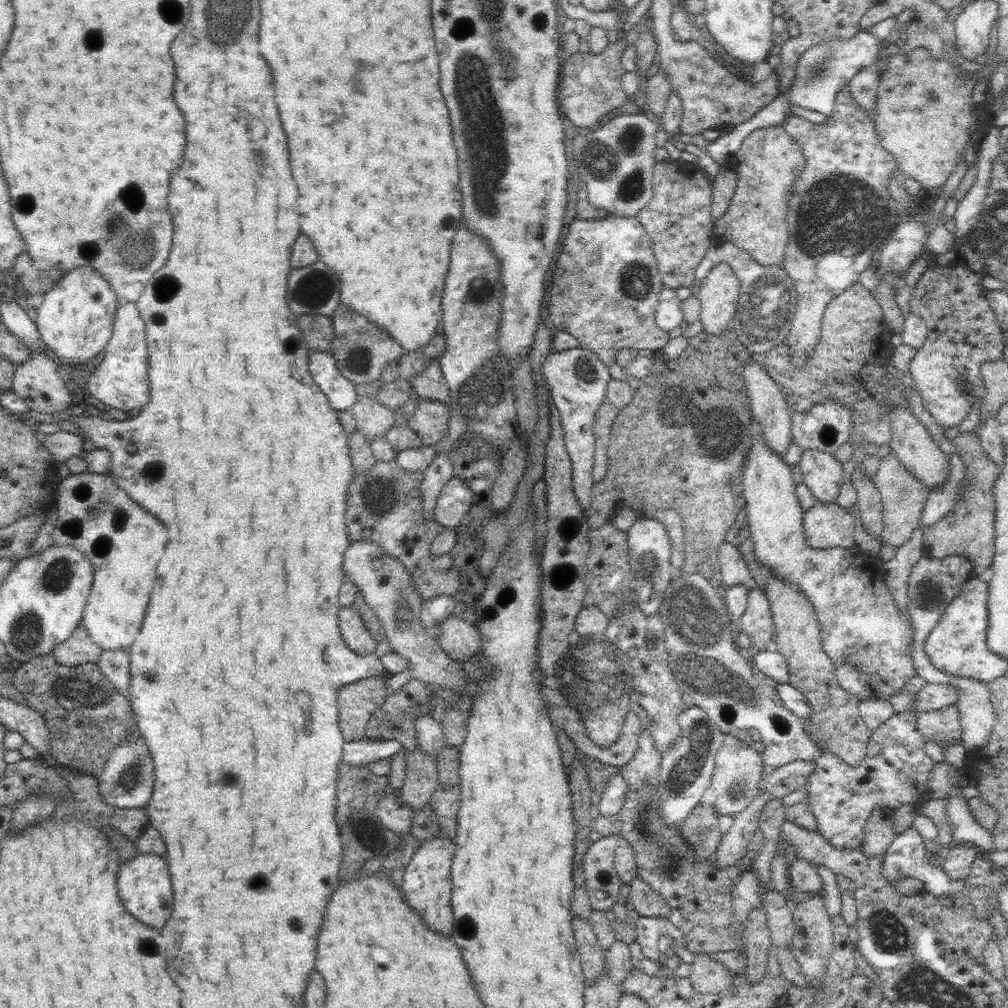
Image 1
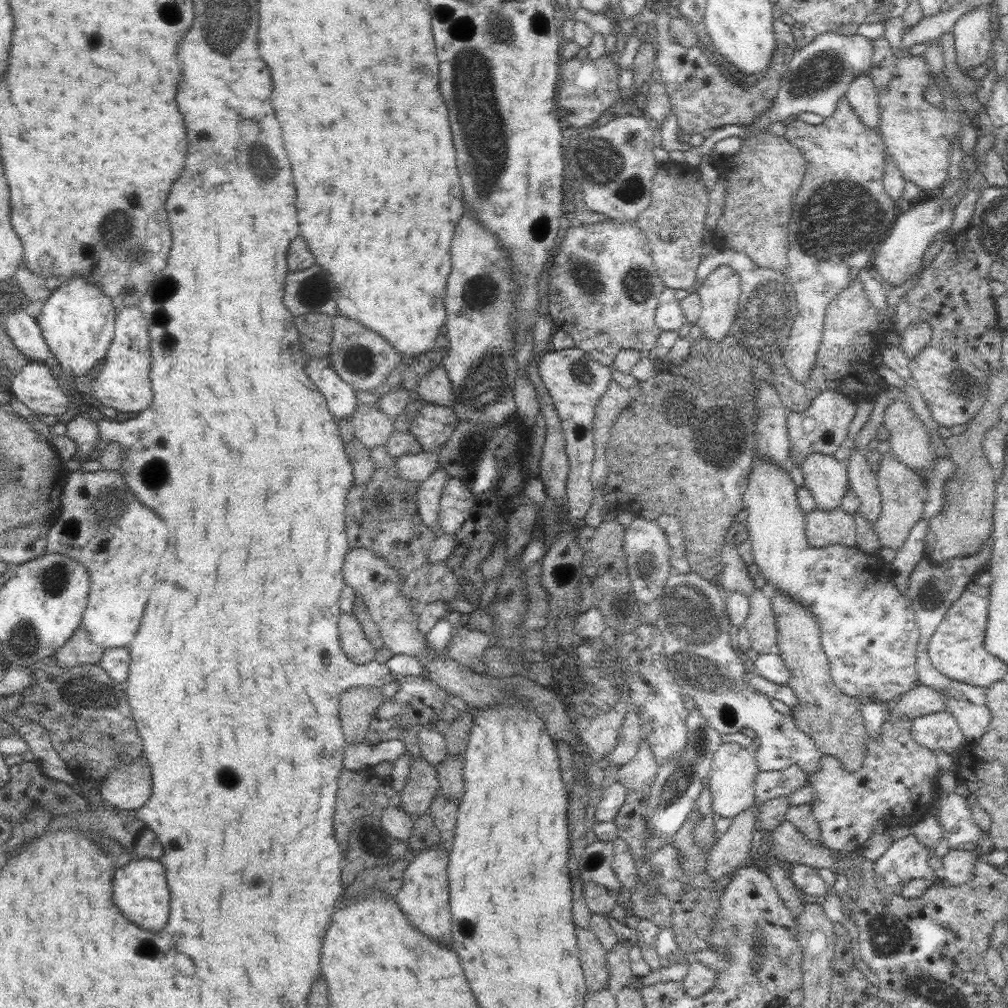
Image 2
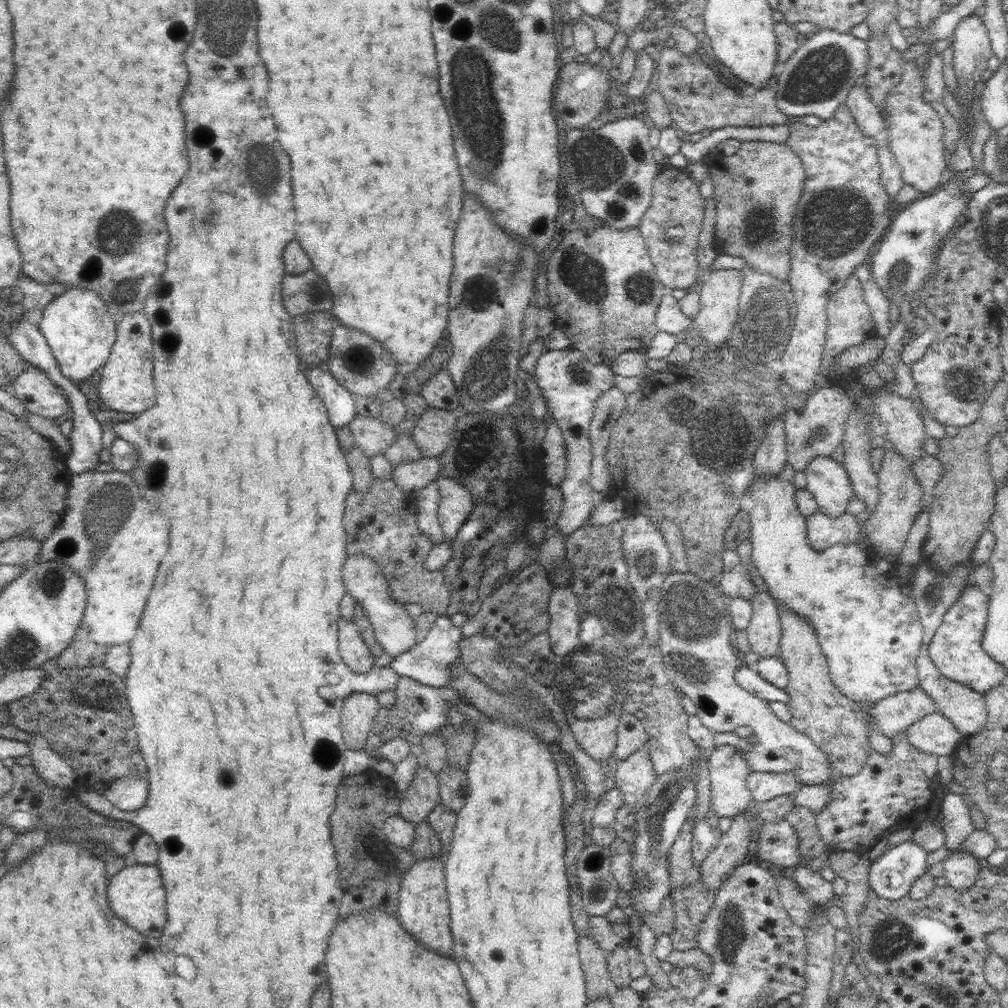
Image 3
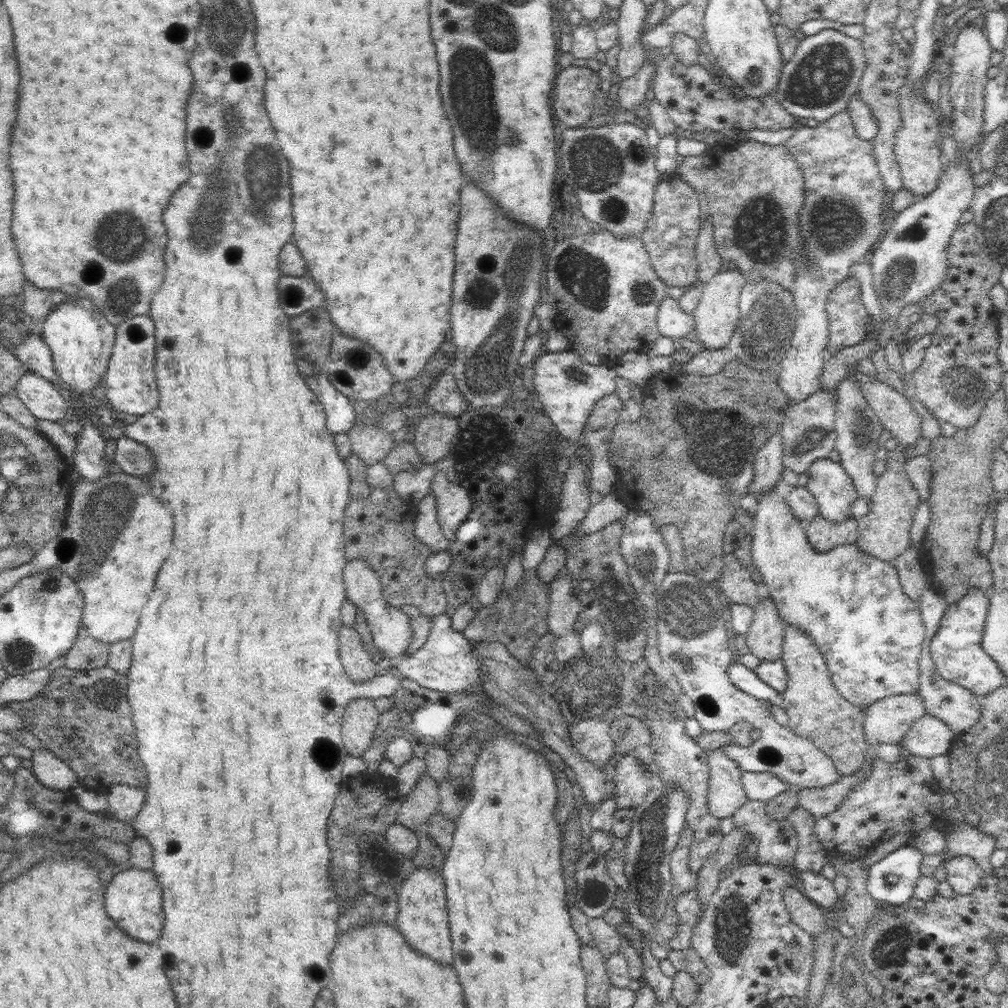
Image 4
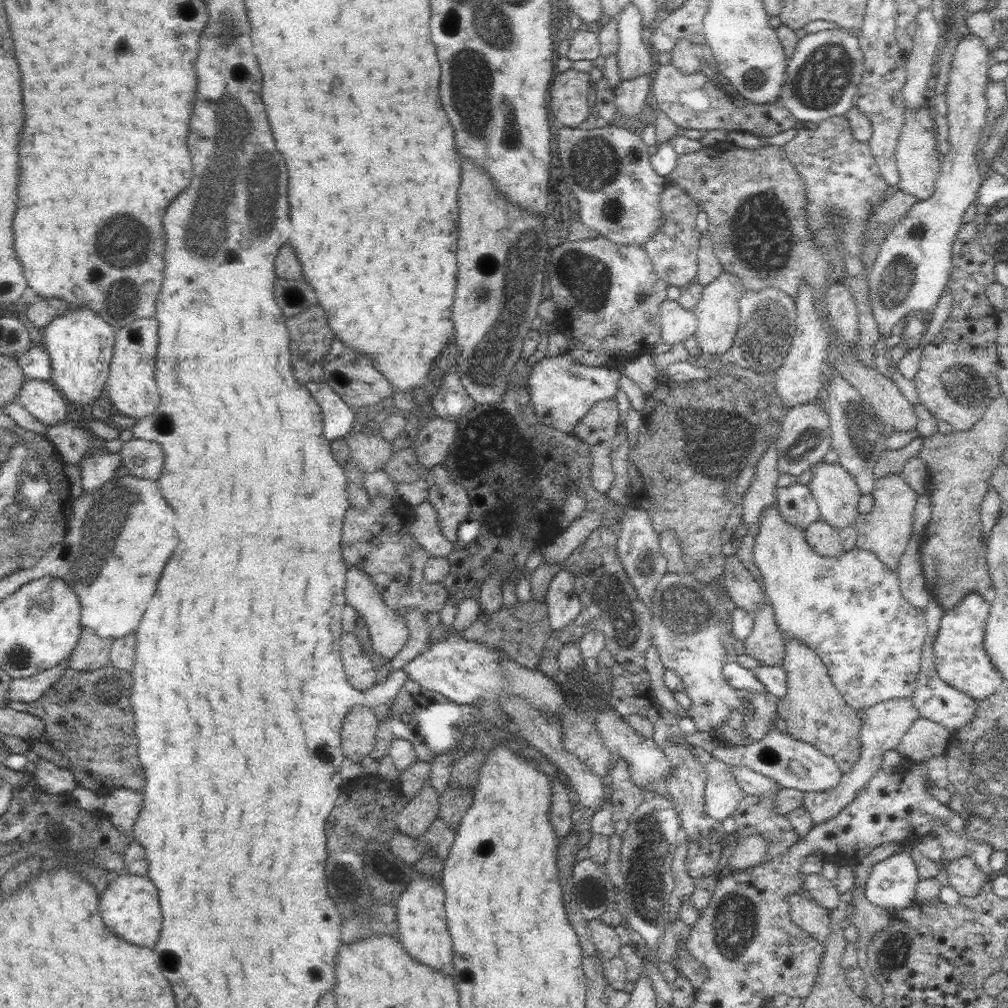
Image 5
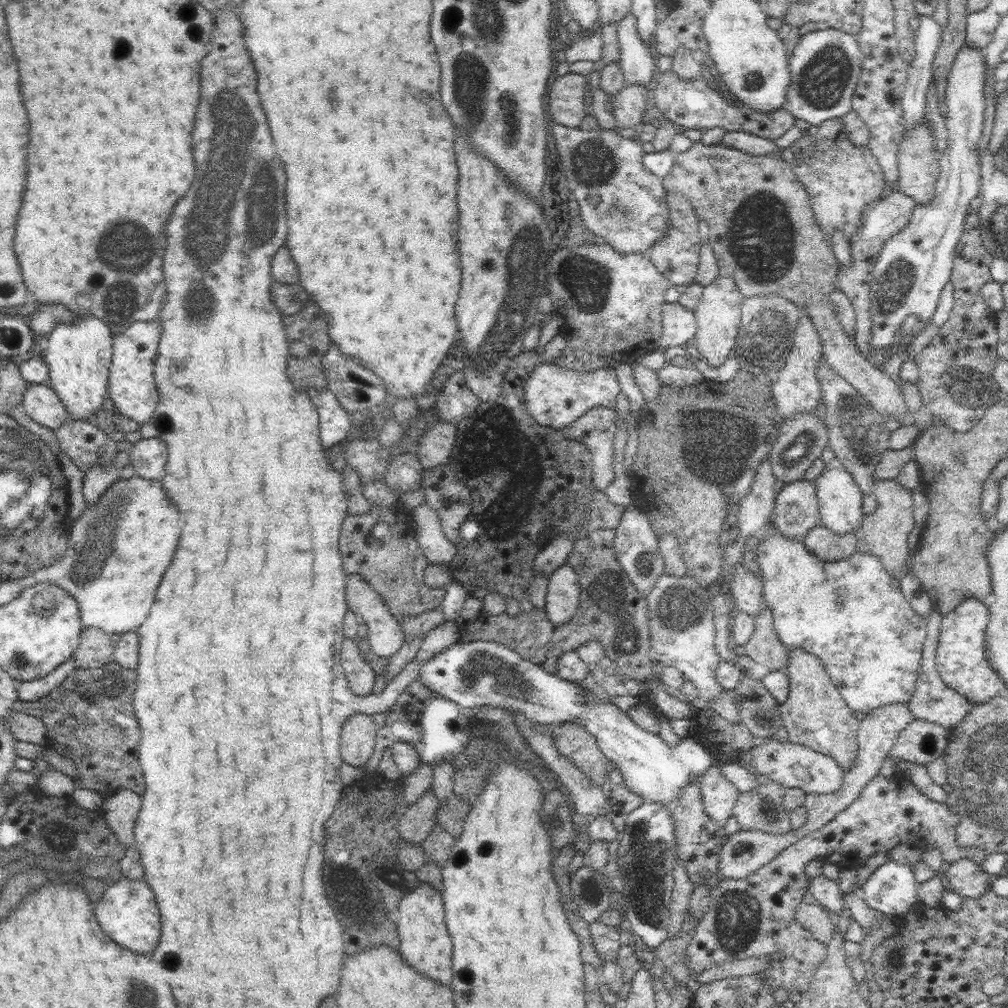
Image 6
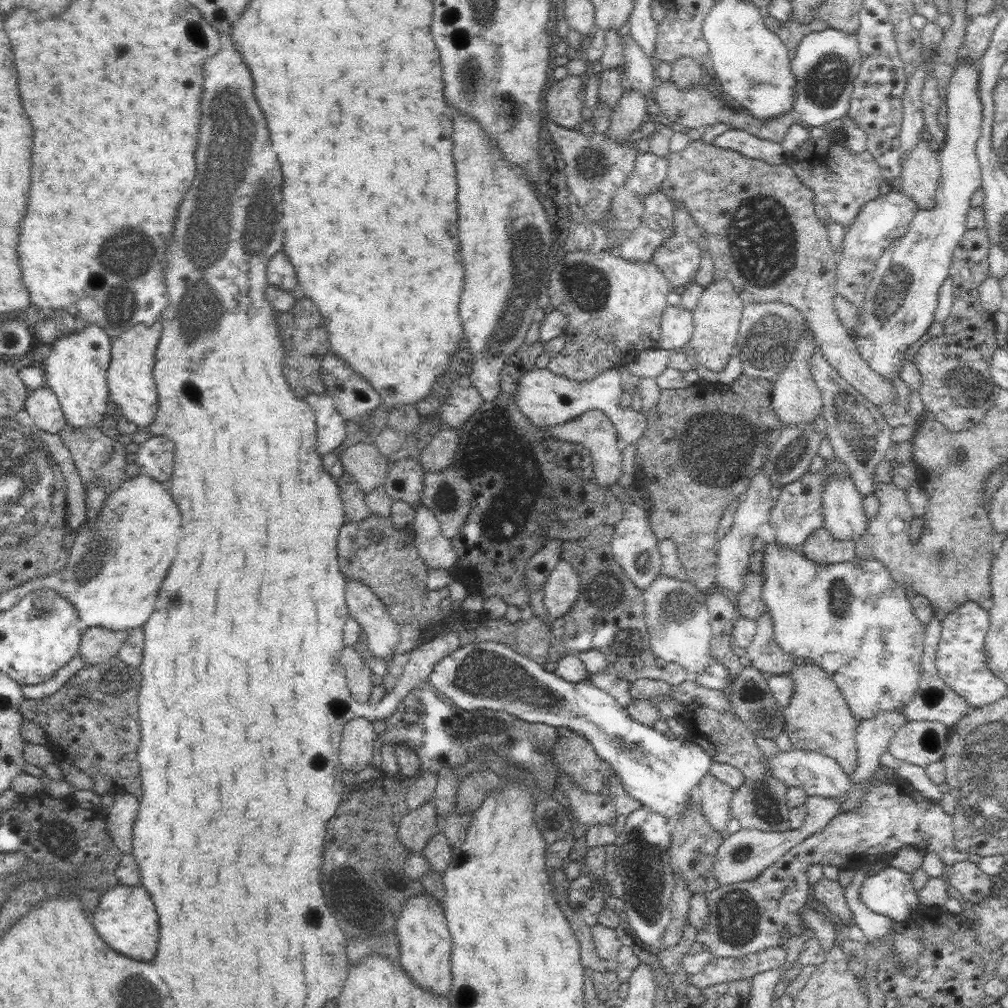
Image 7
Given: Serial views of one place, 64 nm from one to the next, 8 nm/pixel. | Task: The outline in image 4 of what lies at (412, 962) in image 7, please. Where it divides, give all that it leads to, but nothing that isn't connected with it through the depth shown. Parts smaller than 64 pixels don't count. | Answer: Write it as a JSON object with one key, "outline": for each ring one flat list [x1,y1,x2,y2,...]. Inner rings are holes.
{"outline":[[415,868,407,880,399,886,397,896,397,930,403,934,405,942,419,954,429,956,439,964,451,964,451,940,449,940,449,918,445,900,445,882,439,868]]}

